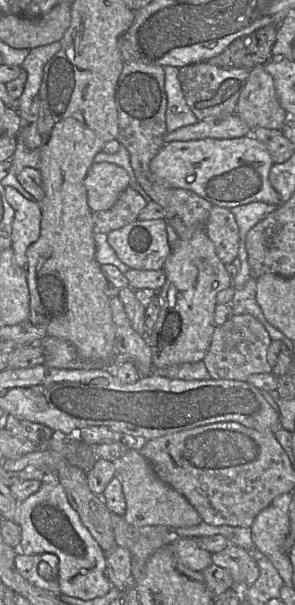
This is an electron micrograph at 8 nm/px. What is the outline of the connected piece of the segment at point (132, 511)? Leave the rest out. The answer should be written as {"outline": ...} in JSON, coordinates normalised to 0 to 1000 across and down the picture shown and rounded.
{"outline":[[[468,739],[441,740],[397,762],[393,785],[410,797],[427,828],[417,855],[451,871],[475,874],[488,869],[546,868],[593,874],[661,869],[688,861],[617,817],[532,788],[512,767],[471,747]]]}

